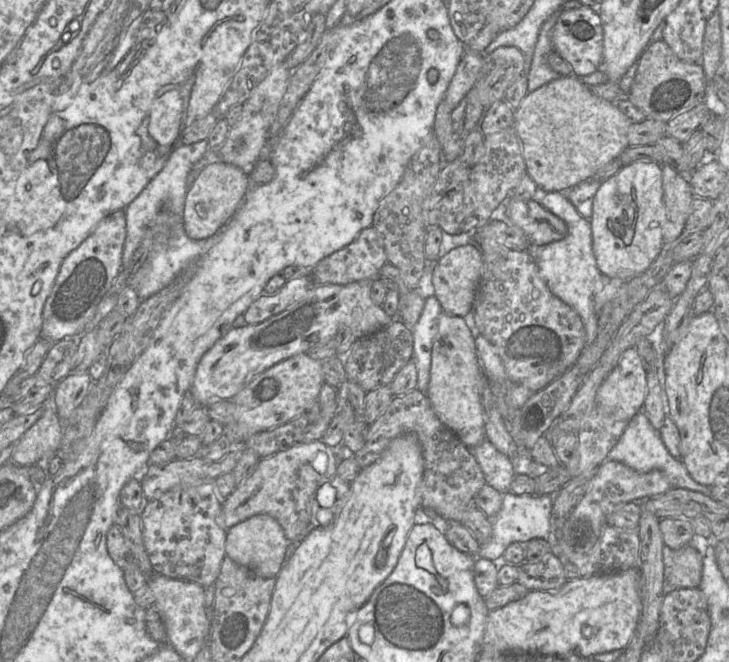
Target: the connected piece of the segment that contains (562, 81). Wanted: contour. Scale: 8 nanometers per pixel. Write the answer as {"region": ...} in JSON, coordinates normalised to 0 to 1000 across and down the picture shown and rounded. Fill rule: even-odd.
{"region":[[[771,113],[730,140],[724,140],[713,156],[713,160],[705,168],[704,192],[715,215],[717,239],[722,249],[722,260],[745,290],[776,290],[790,279],[811,270],[816,261],[837,243],[849,237],[853,228],[861,222],[860,199],[866,181],[850,168],[844,156],[835,154],[816,144],[809,133],[798,124],[794,116],[787,113]]]}

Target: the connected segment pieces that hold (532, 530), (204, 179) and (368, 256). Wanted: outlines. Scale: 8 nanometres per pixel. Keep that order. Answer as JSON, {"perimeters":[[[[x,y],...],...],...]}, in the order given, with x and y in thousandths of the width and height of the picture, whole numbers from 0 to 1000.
{"perimeters":[[[[702,743],[690,746],[684,773],[674,782],[675,811],[658,823],[657,841],[678,849],[689,849],[694,828],[704,819],[722,822],[733,813],[757,814],[757,761],[760,746],[709,748]]],[[[296,245],[281,251],[259,282],[251,314],[251,340],[263,363],[284,361],[299,352],[322,325],[339,295],[343,258]]],[[[510,343],[498,346],[488,361],[454,385],[439,393],[427,405],[425,420],[432,429],[476,431],[497,423],[520,421],[523,405],[532,397],[520,352]]]]}

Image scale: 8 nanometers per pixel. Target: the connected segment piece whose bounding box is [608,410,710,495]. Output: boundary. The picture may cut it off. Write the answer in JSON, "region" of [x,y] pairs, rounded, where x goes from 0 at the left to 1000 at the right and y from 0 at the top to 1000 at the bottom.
{"region":[[[882,619],[863,636],[853,659],[835,683],[834,693],[852,698],[878,715],[904,710],[912,718],[920,734],[962,743],[967,748],[973,745],[974,736],[955,728],[934,693],[927,693],[918,684],[905,660],[904,651],[896,647]]]}

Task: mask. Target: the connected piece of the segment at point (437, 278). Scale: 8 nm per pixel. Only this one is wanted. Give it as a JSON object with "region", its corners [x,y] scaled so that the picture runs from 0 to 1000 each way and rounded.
{"region":[[[653,369],[630,372],[602,390],[594,411],[594,435],[606,468],[634,480],[646,476],[661,414],[663,385]]]}

